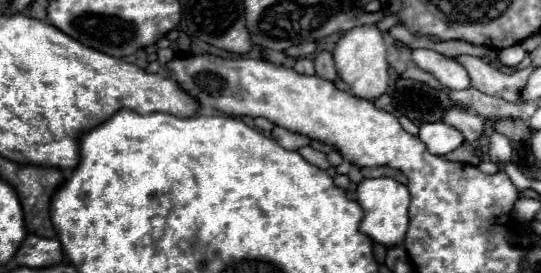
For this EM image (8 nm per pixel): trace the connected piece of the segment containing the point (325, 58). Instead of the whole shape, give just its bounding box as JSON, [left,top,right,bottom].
[314,51,338,81]

